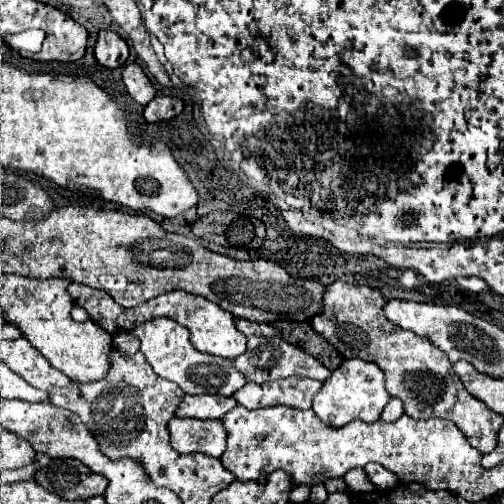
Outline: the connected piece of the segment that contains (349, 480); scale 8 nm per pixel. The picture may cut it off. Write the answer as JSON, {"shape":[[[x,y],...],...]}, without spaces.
{"shape":[[[350,469],[348,475],[344,475],[344,481],[356,493],[372,493],[372,491],[376,491],[376,485],[368,479],[364,469]]]}

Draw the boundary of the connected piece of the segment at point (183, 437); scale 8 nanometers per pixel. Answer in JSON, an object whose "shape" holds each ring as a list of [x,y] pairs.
{"shape":[[[170,419],[170,445],[178,453],[206,453],[220,457],[226,449],[226,431],[218,419]]]}

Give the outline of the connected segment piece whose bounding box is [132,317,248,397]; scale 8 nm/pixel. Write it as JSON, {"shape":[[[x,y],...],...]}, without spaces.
{"shape":[[[156,317],[144,325],[134,327],[132,333],[140,339],[140,351],[146,357],[146,361],[152,365],[156,375],[174,381],[188,395],[208,393],[208,395],[232,397],[234,391],[242,389],[248,383],[248,379],[234,367],[232,361],[196,351],[188,341],[190,335],[188,329],[180,327],[176,321],[168,317]]]}

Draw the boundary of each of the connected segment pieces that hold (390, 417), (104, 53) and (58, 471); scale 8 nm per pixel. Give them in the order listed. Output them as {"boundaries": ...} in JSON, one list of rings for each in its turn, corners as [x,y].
{"boundaries":[[[[390,399],[390,403],[384,407],[380,419],[386,421],[386,423],[394,423],[396,419],[400,419],[404,415],[404,409],[402,409],[402,403],[398,399]]],[[[100,31],[94,47],[94,57],[106,69],[122,67],[128,59],[128,45],[120,35],[112,31]]],[[[52,459],[34,473],[34,479],[44,489],[68,501],[102,495],[108,485],[106,477],[92,473],[76,459]]]]}

